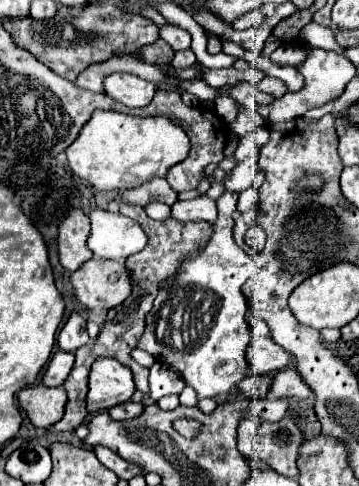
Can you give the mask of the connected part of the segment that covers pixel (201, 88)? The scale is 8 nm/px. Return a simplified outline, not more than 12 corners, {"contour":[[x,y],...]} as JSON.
{"contour":[[184,81],[188,93],[198,99],[216,97],[216,89],[206,85],[204,81]]}

